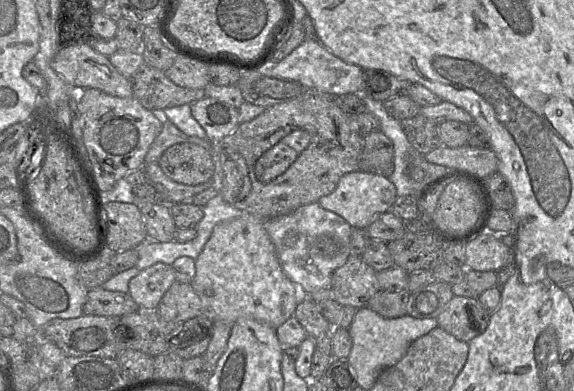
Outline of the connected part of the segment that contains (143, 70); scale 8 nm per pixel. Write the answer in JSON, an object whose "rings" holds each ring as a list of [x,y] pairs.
{"rings":[[[142,64],[129,78],[132,95],[148,110],[164,110],[184,104],[192,104],[205,97],[204,89],[180,87],[164,73]]]}

